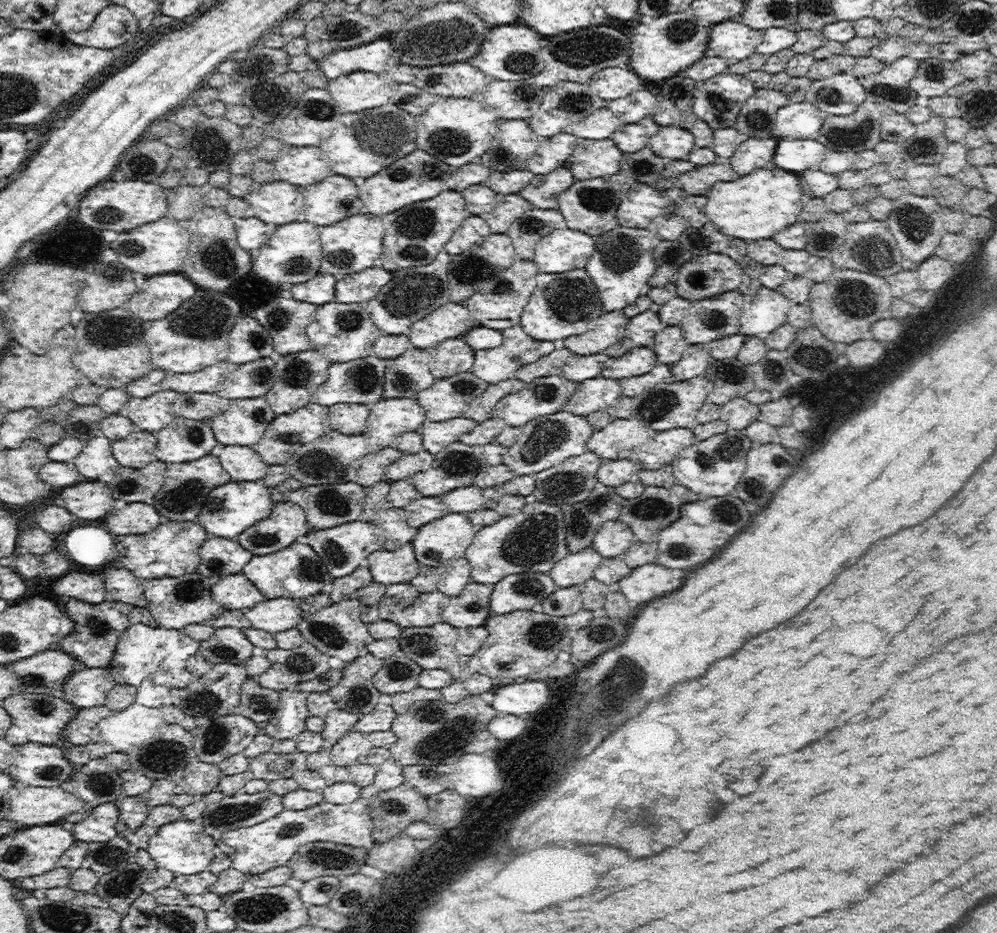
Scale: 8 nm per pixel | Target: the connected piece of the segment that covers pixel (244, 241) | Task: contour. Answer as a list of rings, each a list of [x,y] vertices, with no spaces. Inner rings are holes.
[[[240,216],[240,220],[234,224],[236,225],[238,245],[252,254],[258,251],[258,248],[273,235],[277,228],[275,224],[266,224],[255,216],[251,218]]]

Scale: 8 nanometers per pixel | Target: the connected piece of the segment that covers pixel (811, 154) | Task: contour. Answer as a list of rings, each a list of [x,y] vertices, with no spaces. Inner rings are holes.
[[[778,138],[774,153],[775,166],[792,172],[816,169],[827,155],[827,148],[817,139]]]

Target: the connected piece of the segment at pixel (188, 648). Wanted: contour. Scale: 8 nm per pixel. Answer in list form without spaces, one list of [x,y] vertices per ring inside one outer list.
[[[131,624],[119,638],[109,671],[115,678],[116,684],[128,684],[138,689],[144,678],[149,678],[154,672],[172,672],[172,680],[178,686],[185,688],[191,684],[191,673],[186,670],[186,660],[193,654],[199,653],[199,642],[188,636],[181,629],[176,631],[159,625]]]

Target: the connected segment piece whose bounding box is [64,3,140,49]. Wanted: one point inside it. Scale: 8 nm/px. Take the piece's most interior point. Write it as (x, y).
(115, 25)

